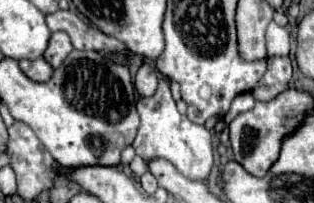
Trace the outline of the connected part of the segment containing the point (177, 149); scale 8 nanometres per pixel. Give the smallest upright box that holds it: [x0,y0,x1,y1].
[133,77,213,181]

